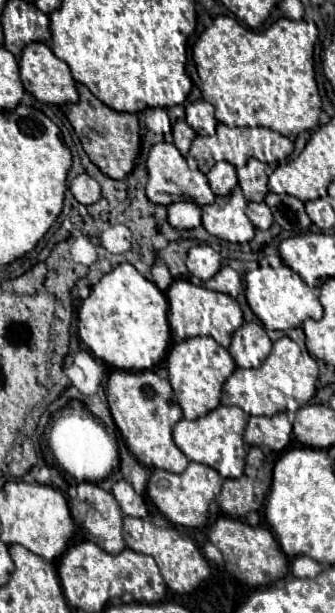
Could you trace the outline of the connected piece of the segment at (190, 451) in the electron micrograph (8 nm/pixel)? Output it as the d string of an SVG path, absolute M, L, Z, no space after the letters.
M217 406L207 416L199 420L181 420L173 428L173 440L179 446L179 450L187 456L191 462L199 462L205 466L215 468L223 478L241 478L245 468L245 442L243 442L243 430L247 424L247 416L241 408L235 406Z

